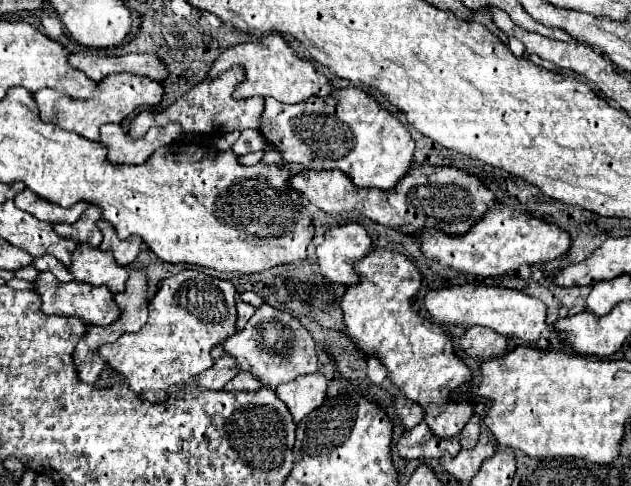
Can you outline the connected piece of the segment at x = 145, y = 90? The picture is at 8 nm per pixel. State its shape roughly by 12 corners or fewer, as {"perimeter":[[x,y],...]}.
{"perimeter":[[131,74],[97,82],[87,100],[51,88],[33,94],[39,116],[97,140],[139,106],[161,102],[161,82]]}

